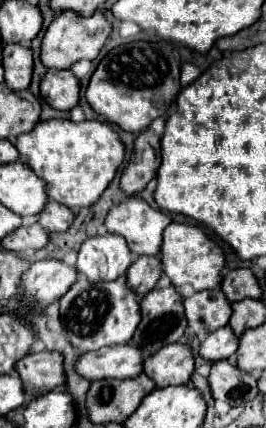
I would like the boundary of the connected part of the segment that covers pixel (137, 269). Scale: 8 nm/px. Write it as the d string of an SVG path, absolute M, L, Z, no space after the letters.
M143 256L143 258L137 258L125 278L127 278L127 286L141 298L145 296L147 292L153 290L155 282L159 280L161 276L161 262L157 256Z

